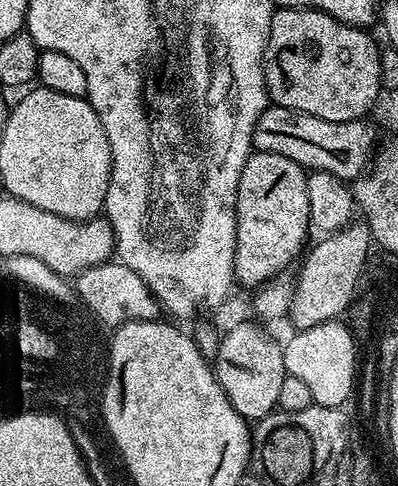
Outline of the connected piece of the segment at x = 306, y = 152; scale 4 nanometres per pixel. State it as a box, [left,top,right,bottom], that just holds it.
[252,106,377,182]

